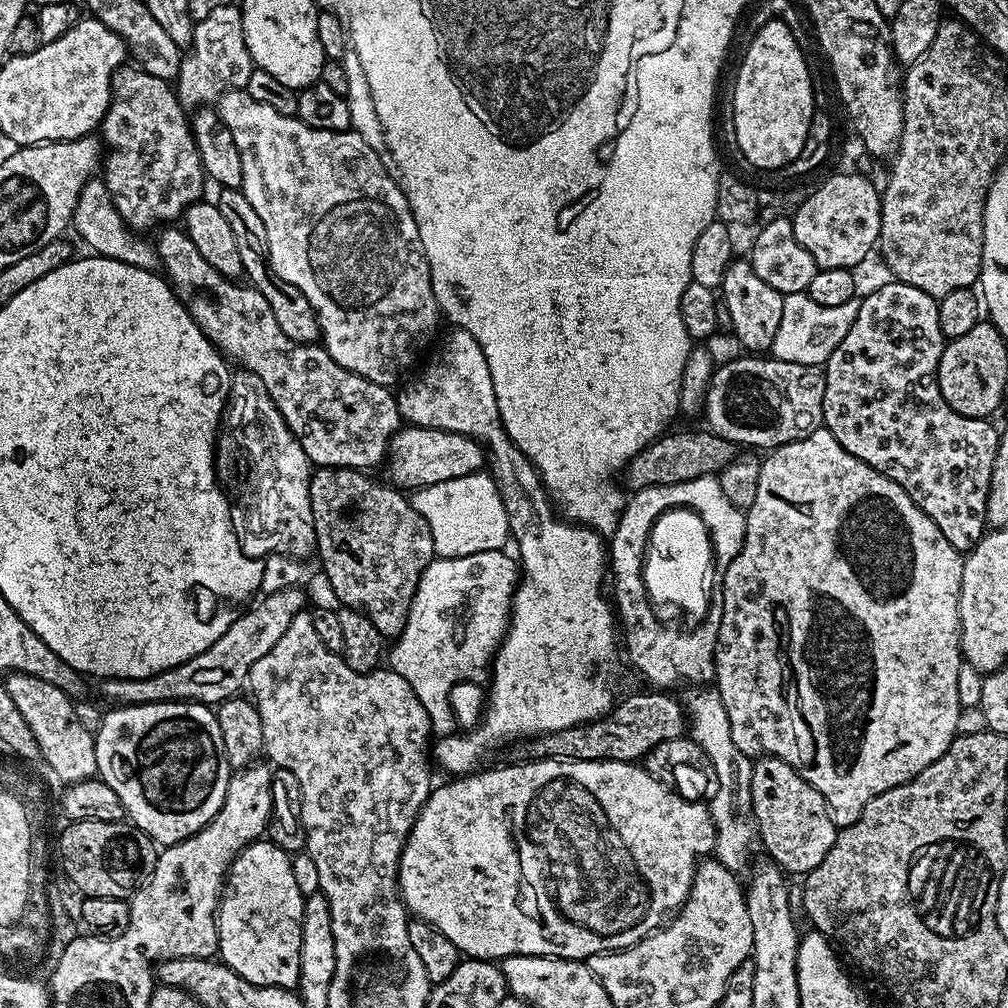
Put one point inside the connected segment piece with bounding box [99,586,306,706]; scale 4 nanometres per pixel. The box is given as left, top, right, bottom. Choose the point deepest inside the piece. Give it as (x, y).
(217, 674)

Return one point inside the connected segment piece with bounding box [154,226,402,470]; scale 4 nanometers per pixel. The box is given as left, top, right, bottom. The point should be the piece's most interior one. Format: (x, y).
(341, 420)

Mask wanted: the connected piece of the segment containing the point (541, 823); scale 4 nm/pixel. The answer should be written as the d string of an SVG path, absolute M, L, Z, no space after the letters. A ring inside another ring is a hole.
M545 758L542 760L528 760L524 764L508 764L505 768L492 768L481 770L475 774L461 776L459 778L449 779L449 784L437 783L429 792L426 802L420 807L418 818L406 838L406 846L400 855L400 865L396 871L396 882L400 885L400 899L404 901L404 907L417 921L434 926L465 957L474 960L490 960L493 962L503 961L506 956L556 956L559 960L582 960L587 961L588 957L598 954L599 952L616 952L619 948L629 948L638 943L642 938L646 938L650 933L661 927L675 913L685 900L688 899L692 883L696 877L698 865L705 858L713 855L716 846L716 827L712 821L712 816L708 812L707 803L699 800L687 800L682 798L680 793L674 788L663 784L658 778L654 778L648 769L636 762L626 760L557 760L555 758Z

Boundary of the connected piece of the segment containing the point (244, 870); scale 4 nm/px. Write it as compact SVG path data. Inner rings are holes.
M267 838L256 840L250 846L246 846L234 858L234 862L228 868L228 879L225 883L223 893L220 897L220 910L216 915L218 926L218 956L219 959L234 974L246 978L254 986L266 986L267 988L295 989L300 983L300 955L302 954L302 918L304 917L305 893L298 890L298 882L294 882L294 870L292 869L292 856L283 852L277 844L273 844Z

